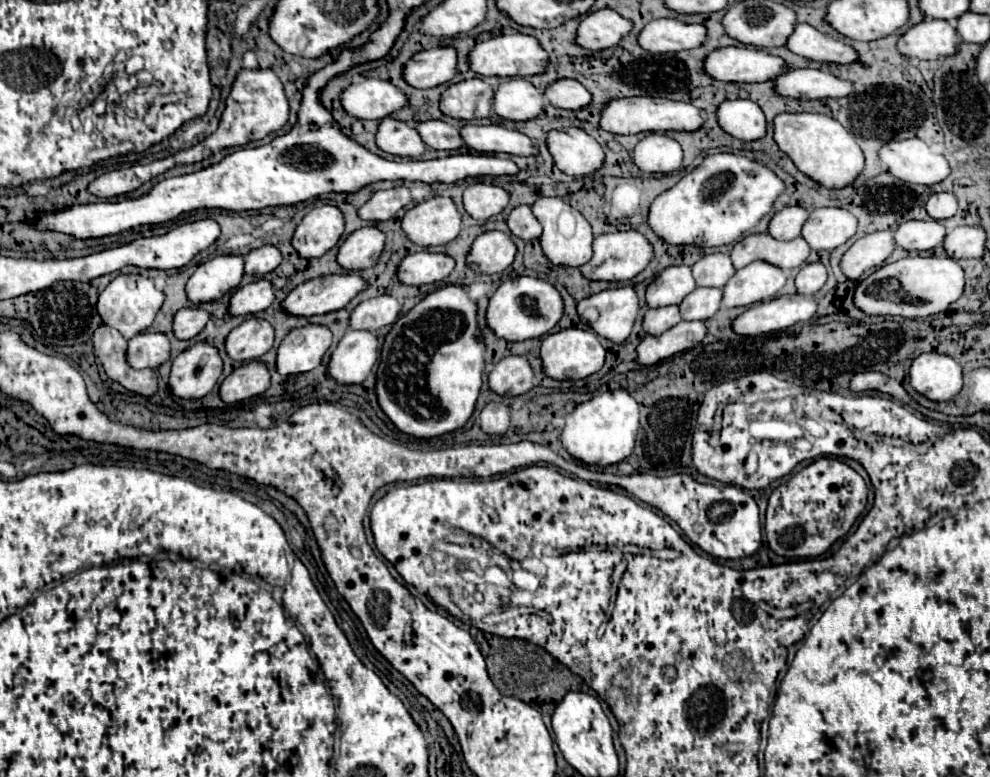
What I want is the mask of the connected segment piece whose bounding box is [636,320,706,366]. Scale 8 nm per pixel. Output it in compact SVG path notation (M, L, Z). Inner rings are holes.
M682 320L674 328L666 330L660 336L644 336L636 348L636 362L640 366L654 366L678 352L694 348L706 336L704 322L686 322Z

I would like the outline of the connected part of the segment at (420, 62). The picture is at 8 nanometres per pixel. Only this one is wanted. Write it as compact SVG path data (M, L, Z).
M452 46L422 50L404 66L404 78L414 88L434 88L454 78L458 68L458 52Z

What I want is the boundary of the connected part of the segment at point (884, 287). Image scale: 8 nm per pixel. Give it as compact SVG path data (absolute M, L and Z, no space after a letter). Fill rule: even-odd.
M906 256L898 262L886 264L872 272L868 278L860 280L854 290L854 306L868 316L904 316L904 318L924 318L946 310L954 300L960 298L964 290L964 270L954 258L922 258Z

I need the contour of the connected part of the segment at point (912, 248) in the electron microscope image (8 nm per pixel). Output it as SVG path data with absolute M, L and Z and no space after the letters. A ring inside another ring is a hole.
M910 220L902 222L896 232L894 240L900 248L908 252L922 252L922 250L932 250L944 240L944 226L940 226L936 220Z

